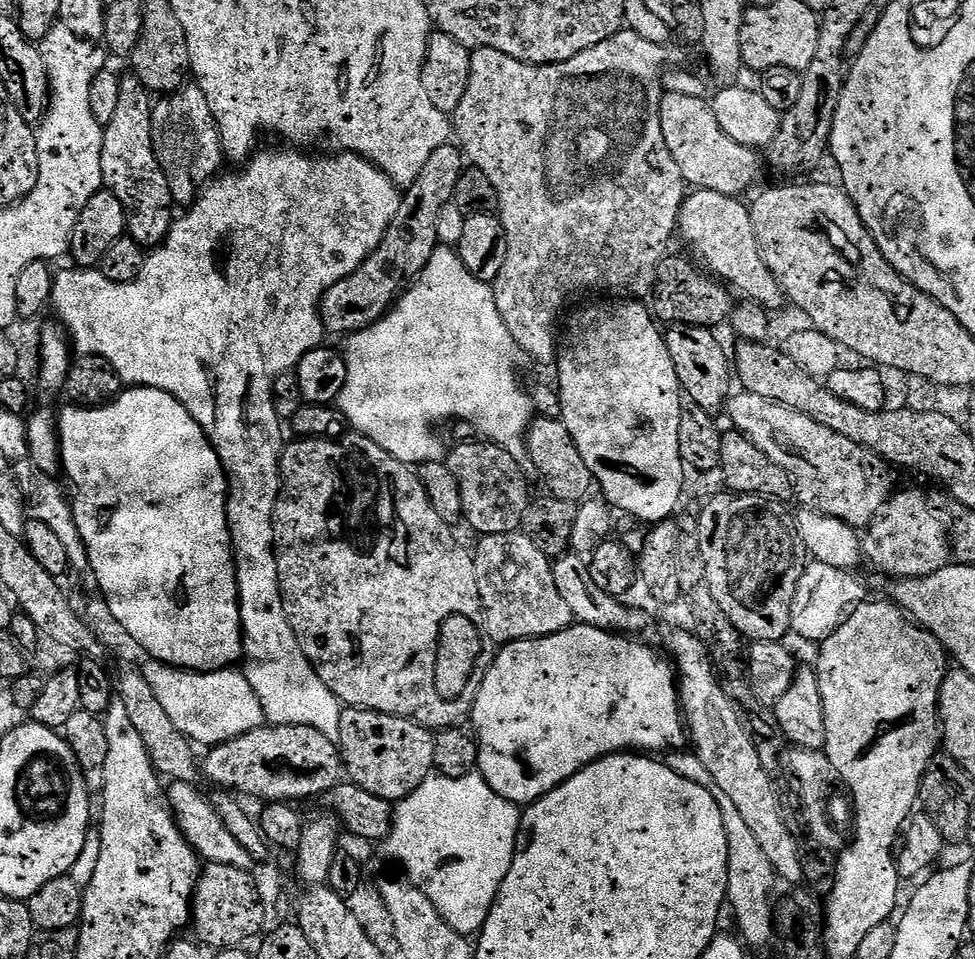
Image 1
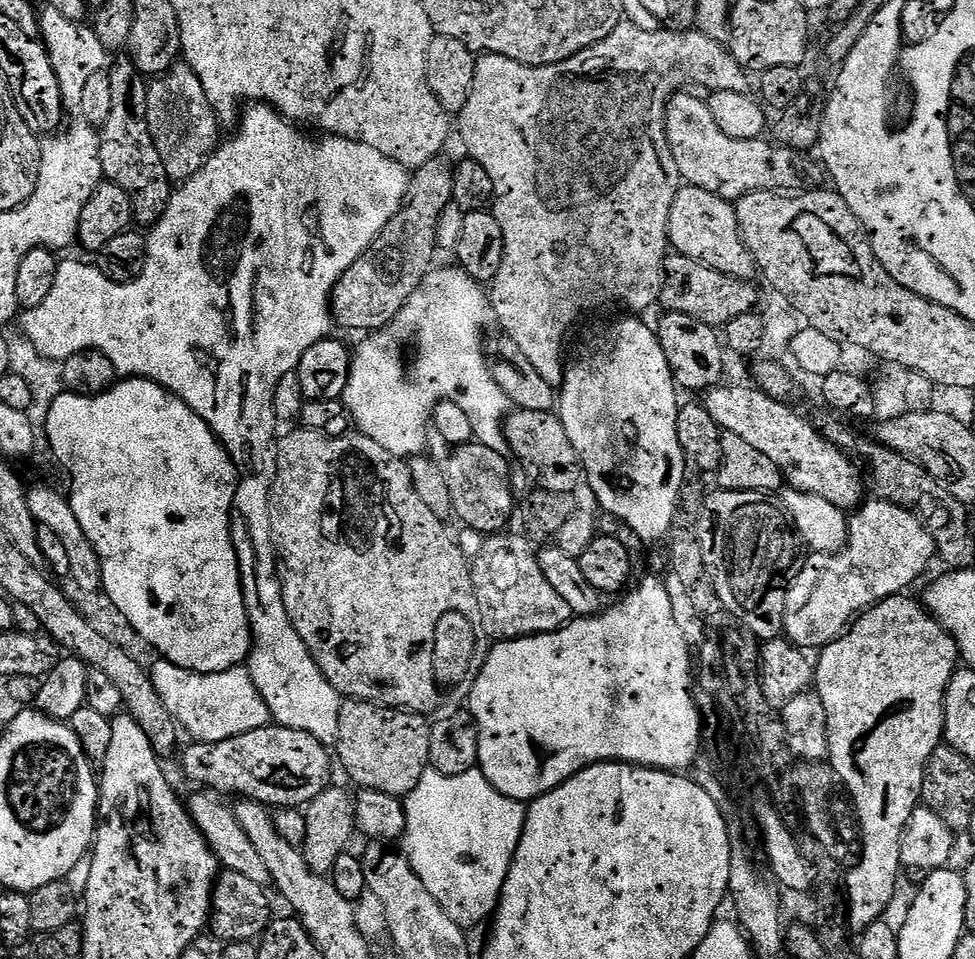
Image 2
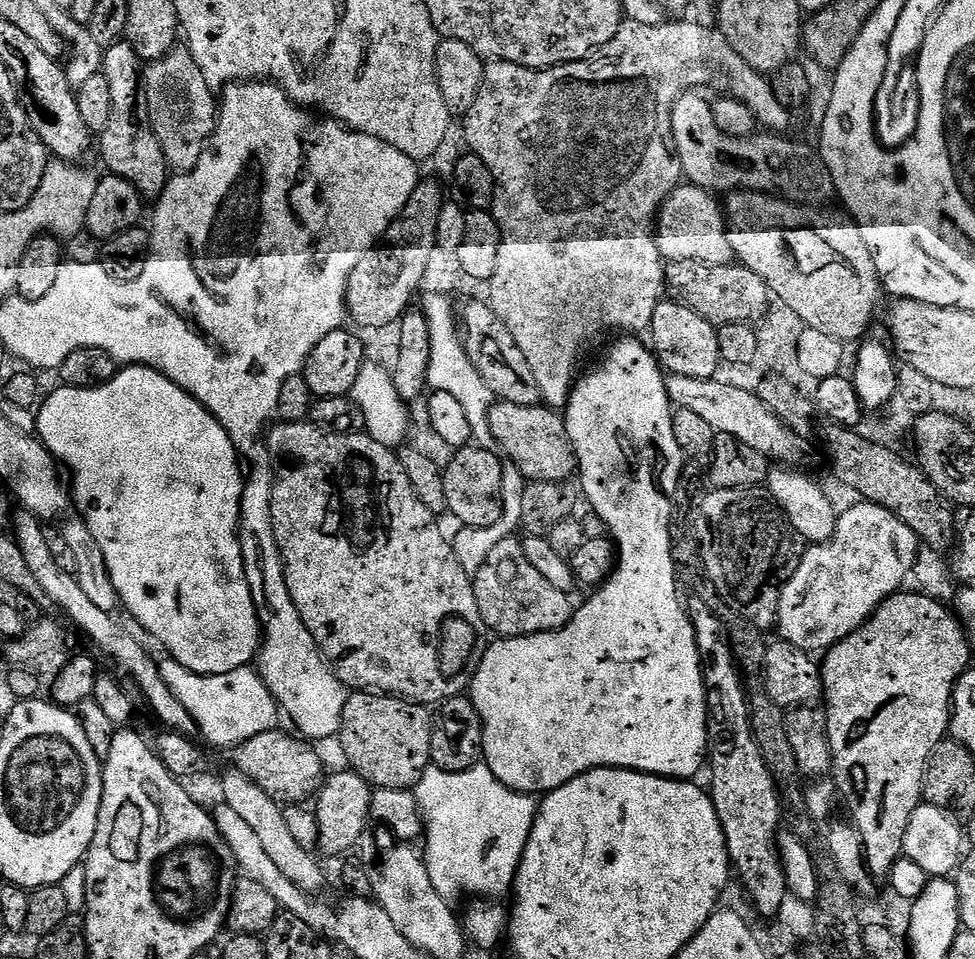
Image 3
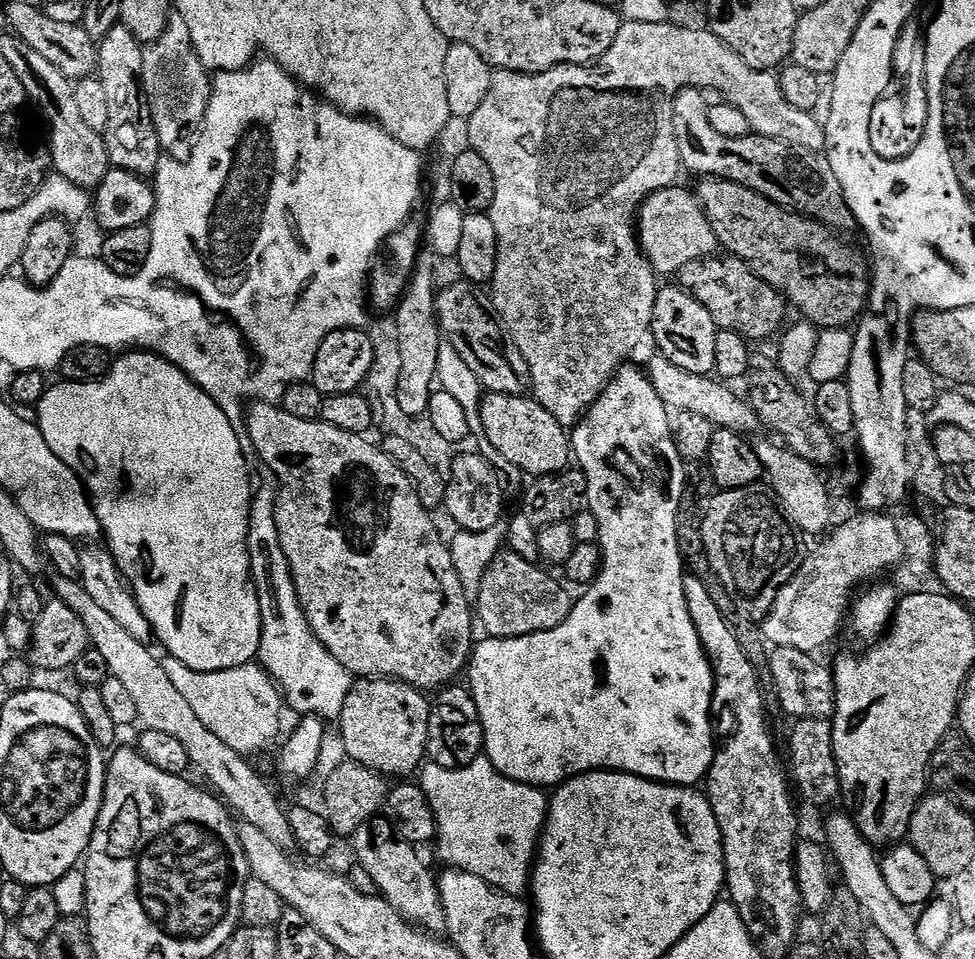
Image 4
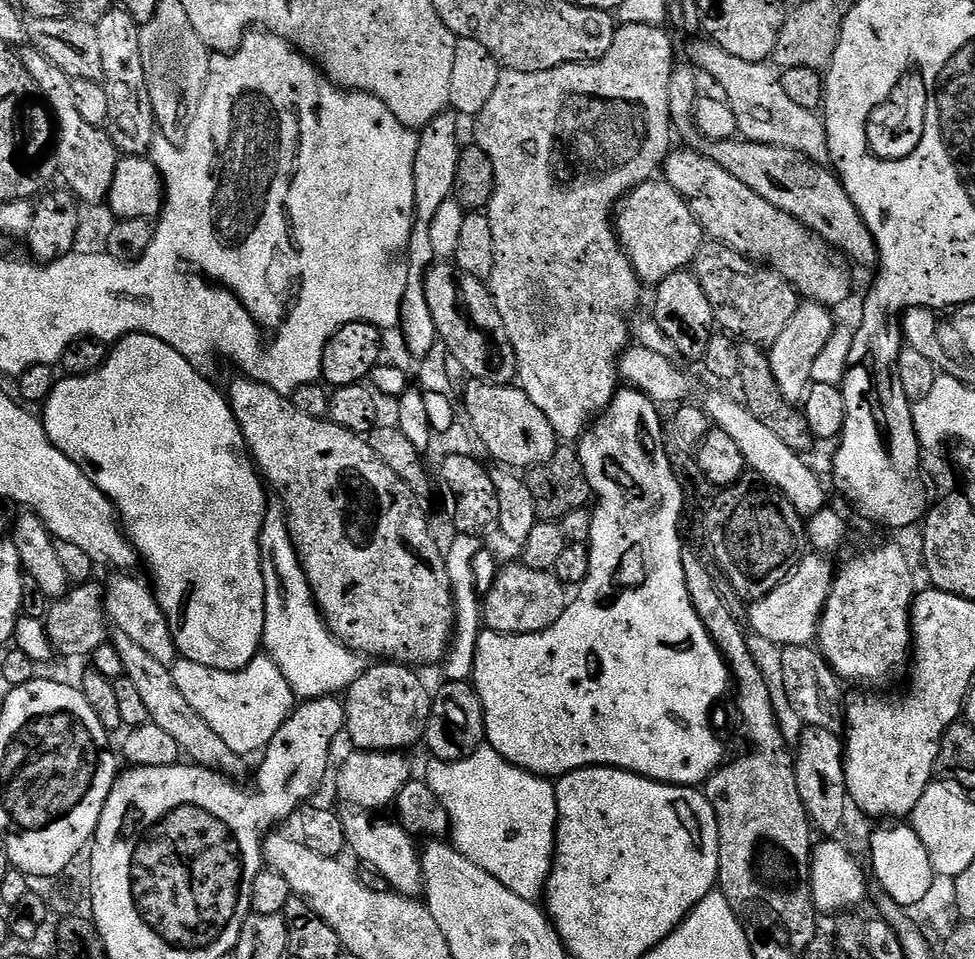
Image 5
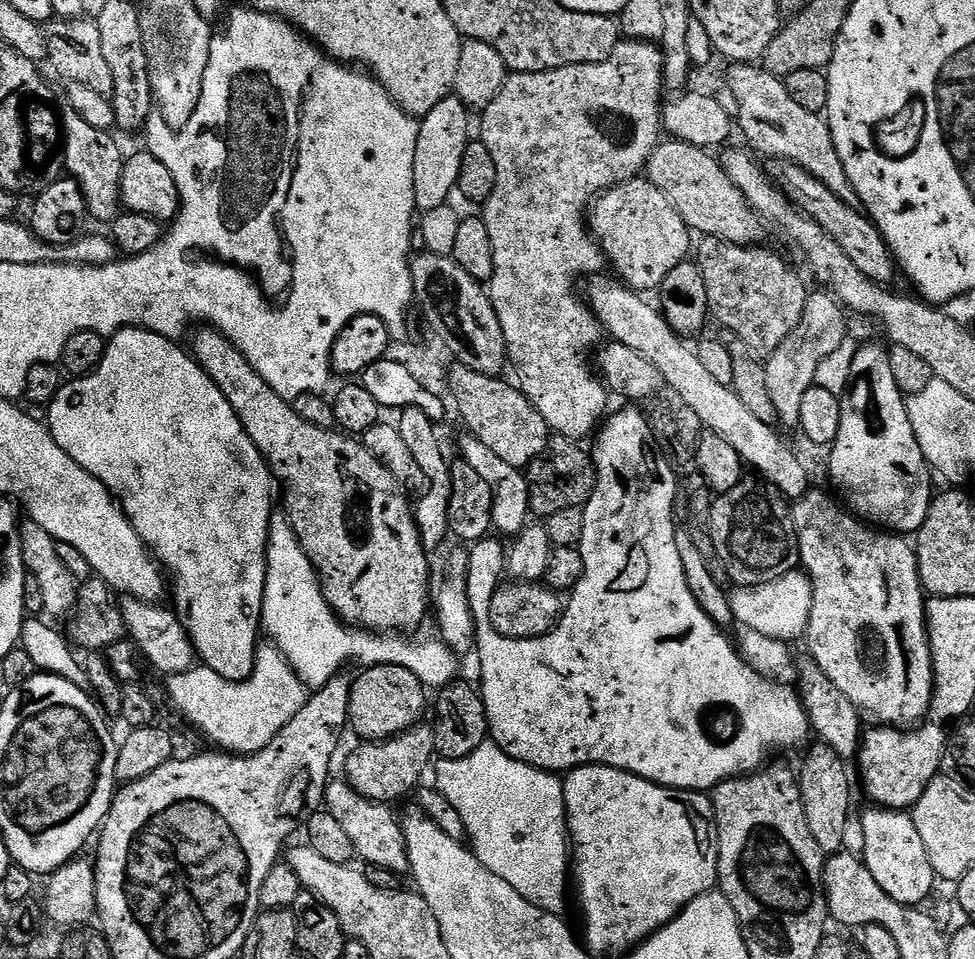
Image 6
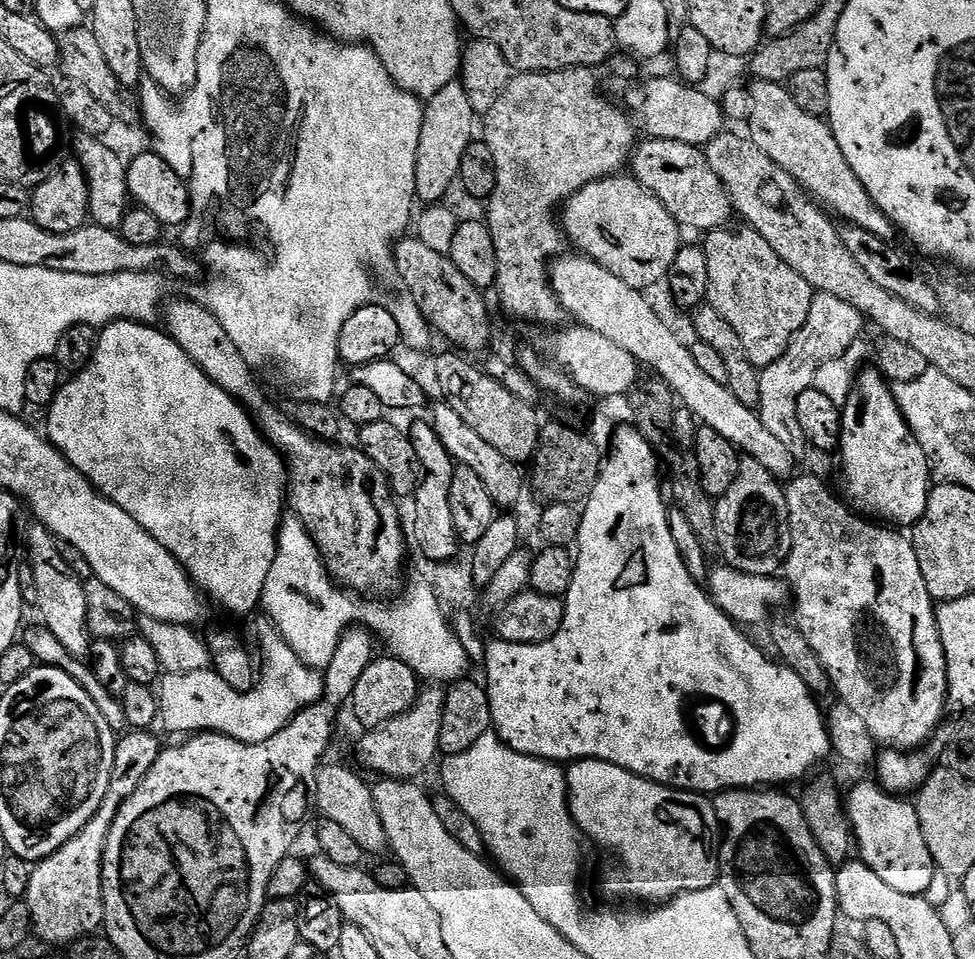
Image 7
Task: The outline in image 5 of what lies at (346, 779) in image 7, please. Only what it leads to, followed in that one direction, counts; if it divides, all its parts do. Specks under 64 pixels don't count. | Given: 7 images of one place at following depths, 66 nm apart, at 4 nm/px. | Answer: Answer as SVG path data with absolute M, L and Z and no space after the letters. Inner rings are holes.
M344 810L340 812L340 821L346 830L346 842L350 852L353 852L361 860L365 869L372 869L378 873L388 883L389 889L393 892L399 892L401 896L419 897L424 890L424 875L420 865L421 853L416 852L417 841L410 833L395 819L387 820L384 814L373 814L368 810Z

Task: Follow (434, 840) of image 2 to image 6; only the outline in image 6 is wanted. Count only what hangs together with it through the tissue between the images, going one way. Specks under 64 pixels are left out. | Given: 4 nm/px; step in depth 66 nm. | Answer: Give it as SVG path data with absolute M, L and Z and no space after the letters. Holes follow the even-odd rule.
M491 742L480 744L464 758L437 759L434 772L435 768L435 787L453 804L454 810L458 810L470 851L476 855L478 862L482 862L490 874L498 874L502 882L510 882L510 886L514 886L526 902L538 906L543 912L563 913L564 891L570 888L570 837L561 777L554 772L543 772L526 762L518 762Z

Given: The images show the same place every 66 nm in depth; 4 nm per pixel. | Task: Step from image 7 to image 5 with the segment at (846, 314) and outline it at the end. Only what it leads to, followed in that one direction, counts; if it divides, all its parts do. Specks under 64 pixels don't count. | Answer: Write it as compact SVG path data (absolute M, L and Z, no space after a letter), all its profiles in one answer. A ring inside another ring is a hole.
M804 300L794 310L794 318L786 325L786 330L778 334L778 338L767 349L770 370L774 370L774 382L778 382L778 390L791 404L799 405L803 401L812 378L814 361L818 354L830 342L830 334L838 327L837 321L832 321L833 313L823 304L812 300Z

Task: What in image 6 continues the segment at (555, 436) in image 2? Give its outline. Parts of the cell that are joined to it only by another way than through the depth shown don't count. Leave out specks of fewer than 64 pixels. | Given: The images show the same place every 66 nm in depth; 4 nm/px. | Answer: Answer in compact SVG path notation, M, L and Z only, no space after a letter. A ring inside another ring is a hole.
M456 366L448 373L450 390L458 402L460 420L471 435L477 436L498 458L524 470L548 448L550 429L515 383L507 384L500 376L487 376L466 367Z

